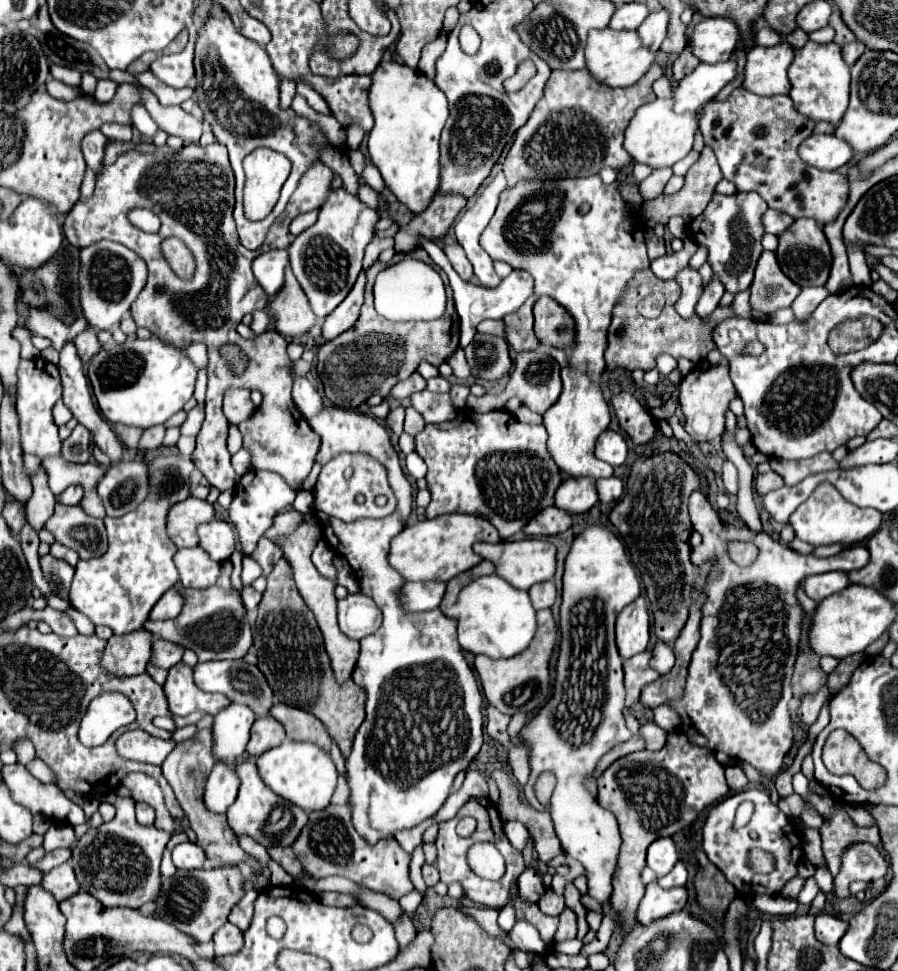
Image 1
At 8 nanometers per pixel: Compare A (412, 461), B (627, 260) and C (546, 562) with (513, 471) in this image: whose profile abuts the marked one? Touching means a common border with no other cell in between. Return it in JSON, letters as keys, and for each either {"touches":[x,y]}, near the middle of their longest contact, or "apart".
{"A":{"touches":[423,461]},"B":{"touches":[549,452]},"C":{"touches":[509,538]}}

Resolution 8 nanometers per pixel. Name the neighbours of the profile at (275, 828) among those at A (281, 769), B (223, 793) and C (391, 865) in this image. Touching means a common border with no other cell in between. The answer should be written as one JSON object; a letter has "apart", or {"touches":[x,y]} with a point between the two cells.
{"A":{"touches":[275,792]},"B":{"touches":[237,789]},"C":{"touches":[300,831]}}

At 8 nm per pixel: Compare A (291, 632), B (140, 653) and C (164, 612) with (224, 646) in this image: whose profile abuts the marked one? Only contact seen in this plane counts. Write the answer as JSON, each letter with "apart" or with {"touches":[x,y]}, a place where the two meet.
{"A":{"touches":[252,637]},"B":{"touches":[149,631]},"C":{"touches":[177,614]}}

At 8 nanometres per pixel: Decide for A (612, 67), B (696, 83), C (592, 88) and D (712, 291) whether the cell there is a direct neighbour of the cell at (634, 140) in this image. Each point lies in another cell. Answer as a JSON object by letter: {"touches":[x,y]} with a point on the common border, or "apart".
{"A":"apart","B":{"touches":[675,112]},"C":{"touches":[627,126]},"D":"apart"}

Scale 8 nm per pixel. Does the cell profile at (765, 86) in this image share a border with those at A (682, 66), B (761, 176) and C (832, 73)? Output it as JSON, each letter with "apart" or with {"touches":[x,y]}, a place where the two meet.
{"A":"apart","B":{"touches":[762,95]},"C":{"touches":[787,70]}}

